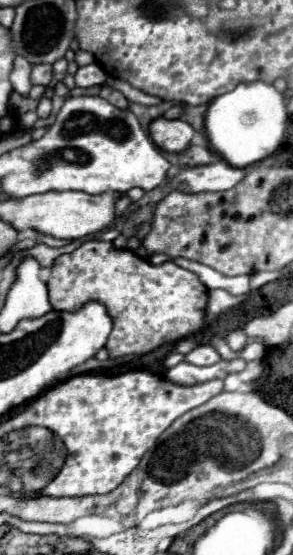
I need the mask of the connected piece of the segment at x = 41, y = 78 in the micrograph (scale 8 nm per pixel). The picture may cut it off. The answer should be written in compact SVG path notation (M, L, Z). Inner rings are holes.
M36 65L30 73L32 85L48 85L52 81L52 65Z

